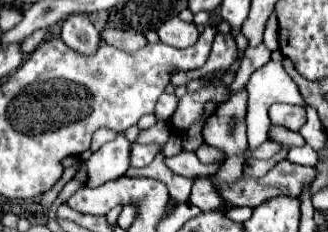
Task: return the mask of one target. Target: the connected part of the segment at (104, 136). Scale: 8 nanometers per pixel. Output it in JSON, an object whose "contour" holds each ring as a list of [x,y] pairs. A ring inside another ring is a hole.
{"contour":[[[101,128],[101,130],[97,130],[95,134],[93,134],[93,142],[91,142],[91,150],[95,152],[95,150],[99,150],[105,142],[111,142],[113,138],[115,138],[117,134],[115,132],[111,132],[111,130],[107,130],[107,128]]]}

